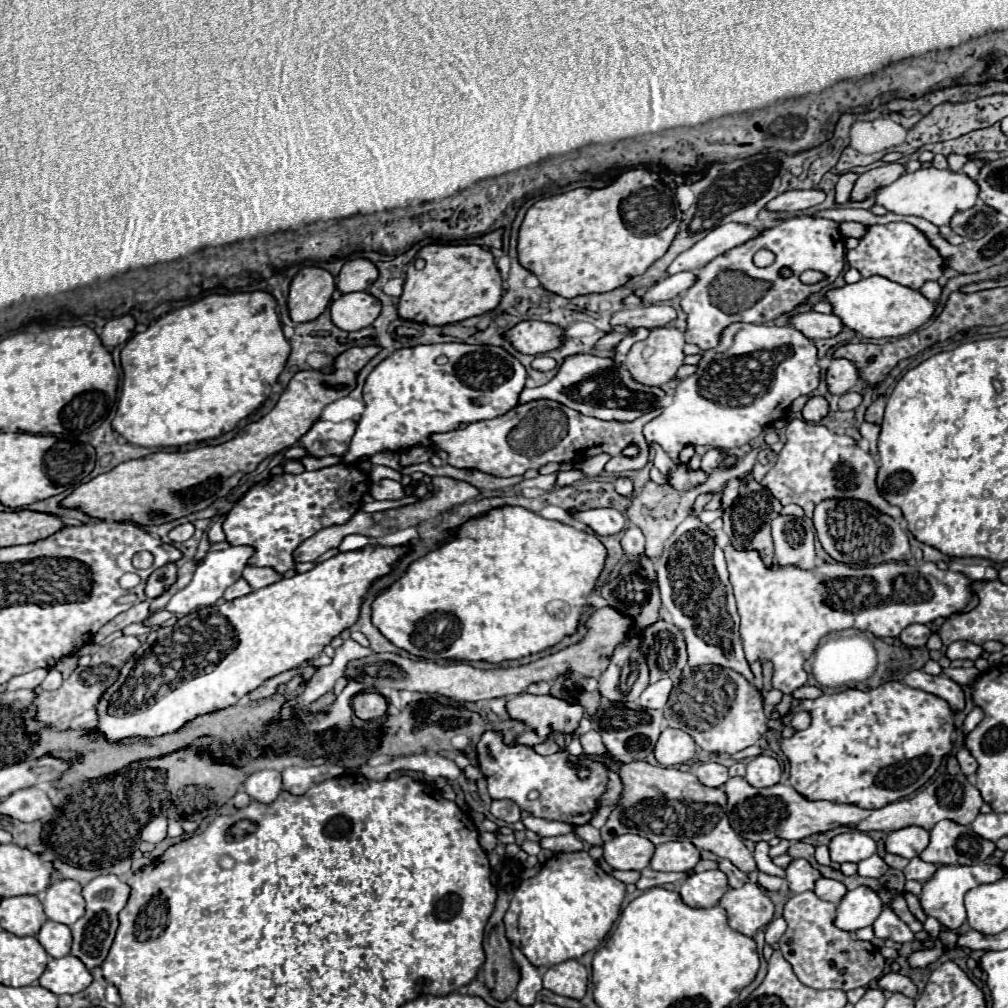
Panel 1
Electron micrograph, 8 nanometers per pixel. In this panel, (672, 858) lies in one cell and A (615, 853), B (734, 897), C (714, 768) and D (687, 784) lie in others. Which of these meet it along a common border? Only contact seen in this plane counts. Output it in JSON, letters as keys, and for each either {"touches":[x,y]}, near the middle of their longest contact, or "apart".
{"A":{"touches":[651,856]},"B":"apart","C":"apart","D":{"touches":[680,840]}}

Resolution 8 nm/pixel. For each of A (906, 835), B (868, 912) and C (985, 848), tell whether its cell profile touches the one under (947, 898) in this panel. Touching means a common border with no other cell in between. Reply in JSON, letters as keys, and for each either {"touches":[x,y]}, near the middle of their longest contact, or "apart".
{"A":"apart","B":"apart","C":{"touches":[961,865]}}

